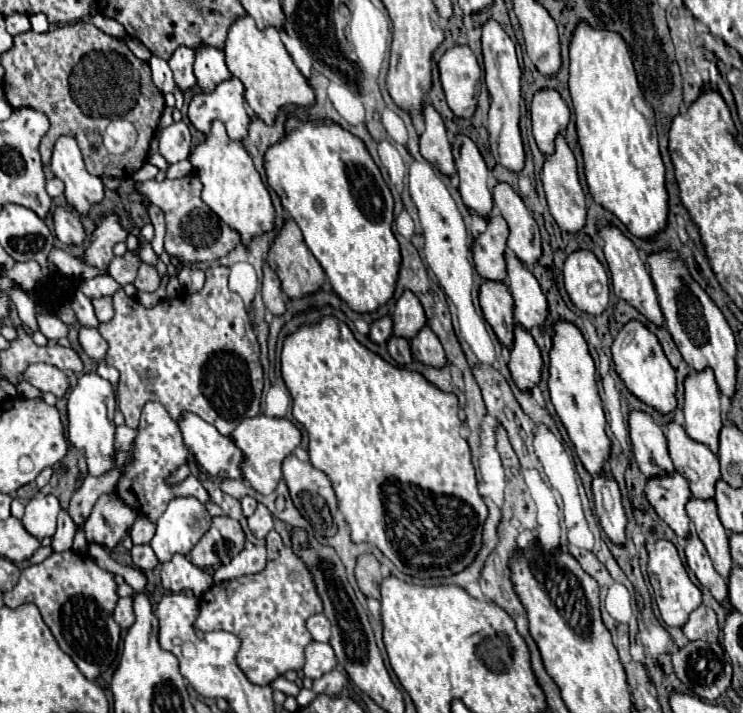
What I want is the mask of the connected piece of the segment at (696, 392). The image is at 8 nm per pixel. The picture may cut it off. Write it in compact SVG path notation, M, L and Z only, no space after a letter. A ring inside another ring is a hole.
M710 369L694 373L684 385L684 429L688 437L706 445L714 455L718 453L720 419L720 391Z

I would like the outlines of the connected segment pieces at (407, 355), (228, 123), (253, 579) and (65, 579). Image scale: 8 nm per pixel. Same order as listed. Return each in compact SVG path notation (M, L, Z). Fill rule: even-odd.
M392 335L388 341L388 353L392 355L392 359L398 363L398 365L408 365L412 361L412 353L410 353L410 343L408 339L404 337L396 337Z
M232 77L218 83L210 93L194 93L188 107L188 117L202 133L208 133L212 119L218 119L224 123L230 139L242 141L250 123L250 115L244 107L244 85Z
M286 547L276 561L268 561L264 571L212 585L200 597L198 609L200 613L194 627L200 631L222 629L238 635L242 641L236 657L238 667L246 673L250 683L270 685L286 671L302 669L304 647L312 641L306 619L314 613L322 613L322 601L310 571L292 549Z
M74 551L52 553L42 563L26 567L18 585L4 593L4 605L10 609L22 603L34 603L40 609L42 619L50 627L60 649L72 657L90 681L108 669L118 653L120 627L112 617L116 601L114 573L100 569L92 557L76 555Z

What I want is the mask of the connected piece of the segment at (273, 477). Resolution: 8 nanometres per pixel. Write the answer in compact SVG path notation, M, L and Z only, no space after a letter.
M256 415L252 419L244 419L232 433L230 439L238 445L238 449L242 451L242 477L244 481L248 481L248 485L262 493L262 495L270 495L278 481L282 479L282 461L284 457L288 457L290 453L294 453L294 449L300 445L300 431L296 429L296 425L288 419L278 419L278 417L266 417L266 415Z

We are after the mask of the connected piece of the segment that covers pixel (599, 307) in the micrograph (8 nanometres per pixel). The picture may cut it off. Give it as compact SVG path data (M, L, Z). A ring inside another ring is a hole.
M576 251L564 263L564 287L570 301L588 315L600 315L608 307L608 275L590 251ZM600 283L600 295L588 295L588 289Z

